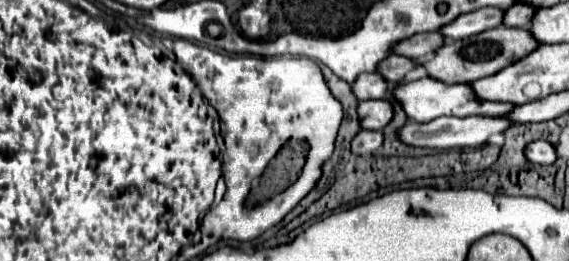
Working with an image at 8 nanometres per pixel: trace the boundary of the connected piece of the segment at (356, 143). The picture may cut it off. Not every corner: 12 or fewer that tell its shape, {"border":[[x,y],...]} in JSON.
{"border":[[359,131],[353,155],[373,155],[383,145],[381,131]]}

